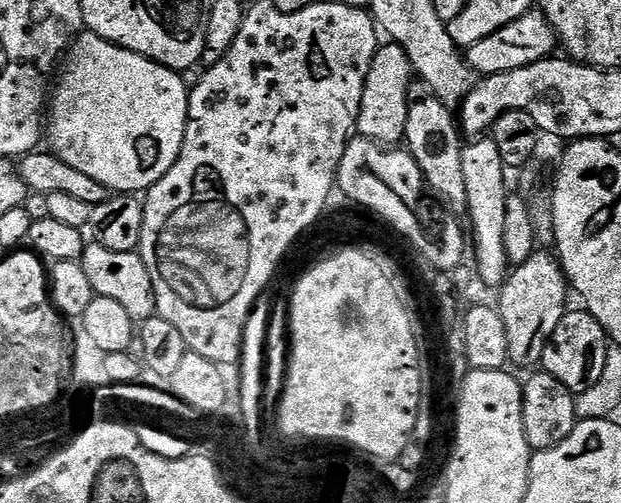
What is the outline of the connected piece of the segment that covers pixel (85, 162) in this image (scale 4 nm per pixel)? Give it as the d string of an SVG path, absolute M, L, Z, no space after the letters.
M92 32L76 35L64 62L65 71L61 79L60 74L56 79L47 110L47 142L53 145L50 146L52 153L57 154L59 160L71 164L71 168L79 168L79 172L91 176L91 180L99 180L99 184L111 192L148 191L169 171L171 164L175 164L183 148L191 93L190 87L185 87L181 79L184 77L170 66L124 50Z

